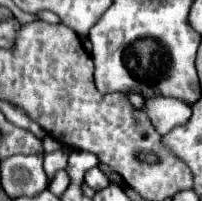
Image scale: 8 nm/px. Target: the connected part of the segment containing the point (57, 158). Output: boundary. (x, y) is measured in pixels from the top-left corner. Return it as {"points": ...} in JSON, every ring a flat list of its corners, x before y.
{"points":[[63,149,54,151,44,156,44,170,48,176,48,185,50,184,54,174,66,167,68,154]]}

